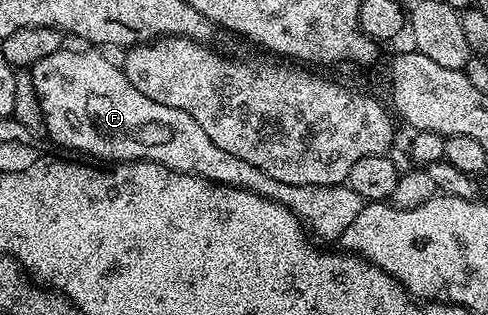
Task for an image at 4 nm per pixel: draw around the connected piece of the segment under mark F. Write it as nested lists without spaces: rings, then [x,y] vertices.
[[[62,47],[31,66],[31,84],[42,105],[44,132],[50,133],[59,144],[78,149],[81,152],[78,154],[105,163],[154,161],[180,173],[193,173],[196,177],[218,181],[220,185],[246,189],[287,207],[314,238],[322,237],[325,241],[336,242],[340,239],[343,231],[355,223],[355,215],[363,211],[366,201],[348,184],[279,183],[259,171],[259,167],[251,167],[251,163],[243,163],[243,159],[227,155],[227,151],[215,147],[215,143],[207,139],[207,131],[203,131],[203,127],[199,127],[187,111],[179,111],[179,107],[163,107],[163,103],[147,99],[143,91],[135,91],[135,87],[131,87],[125,78],[124,68],[117,66],[116,69],[101,54],[104,52],[93,52],[97,53]]]

